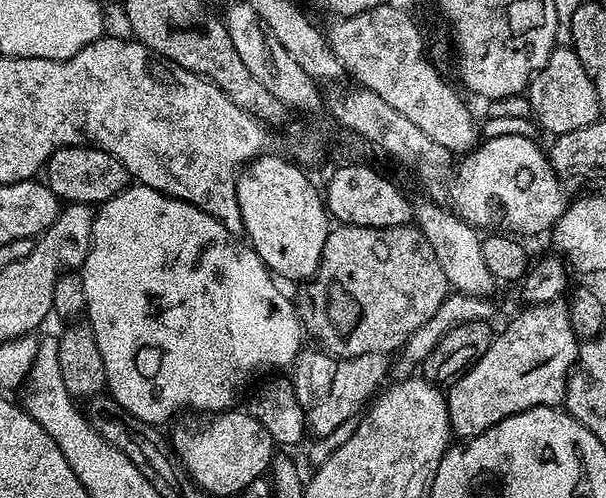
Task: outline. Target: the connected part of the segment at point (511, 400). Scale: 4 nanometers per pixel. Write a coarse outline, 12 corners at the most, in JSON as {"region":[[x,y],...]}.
{"region":[[535,303],[445,392],[450,429],[558,407],[580,340]]}

